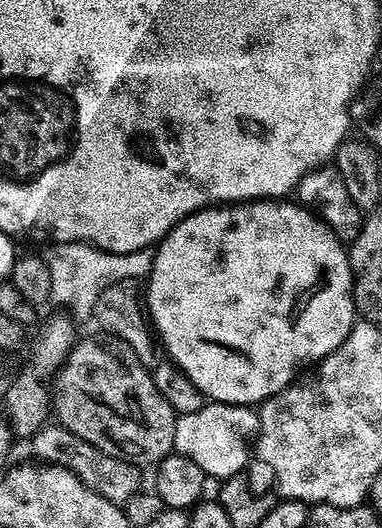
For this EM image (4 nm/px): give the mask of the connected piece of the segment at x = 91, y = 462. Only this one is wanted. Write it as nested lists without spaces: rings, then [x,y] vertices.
[[[47,425],[33,435],[32,443],[34,443],[35,460],[68,469],[76,477],[80,477],[84,485],[88,485],[93,491],[113,503],[125,505],[143,486],[142,475],[138,472],[141,471],[139,464],[110,451],[96,449],[96,445],[76,437],[67,427]]]

